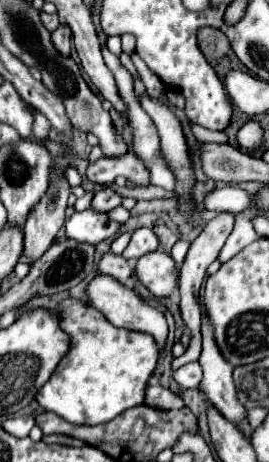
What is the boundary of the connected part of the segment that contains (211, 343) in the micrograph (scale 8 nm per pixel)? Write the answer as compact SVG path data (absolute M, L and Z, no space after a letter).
M205 315L201 333L203 333L203 351L199 357L199 363L203 367L201 391L221 411L225 419L237 423L241 421L241 417L247 417L247 409L237 401L237 387L233 385L233 365L229 365L221 357Z

